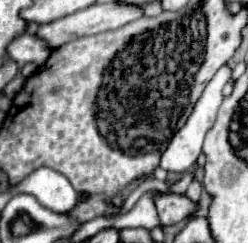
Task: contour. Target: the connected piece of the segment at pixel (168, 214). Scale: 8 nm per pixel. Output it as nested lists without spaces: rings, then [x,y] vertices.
[[[162,195],[156,199],[156,209],[160,217],[160,227],[168,227],[196,213],[198,203],[190,201],[186,195]]]

